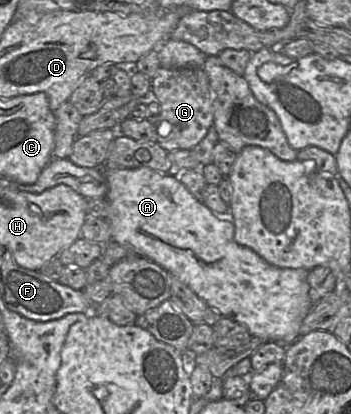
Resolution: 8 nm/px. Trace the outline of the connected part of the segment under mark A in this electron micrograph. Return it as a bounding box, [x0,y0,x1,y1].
[103,167,312,346]

